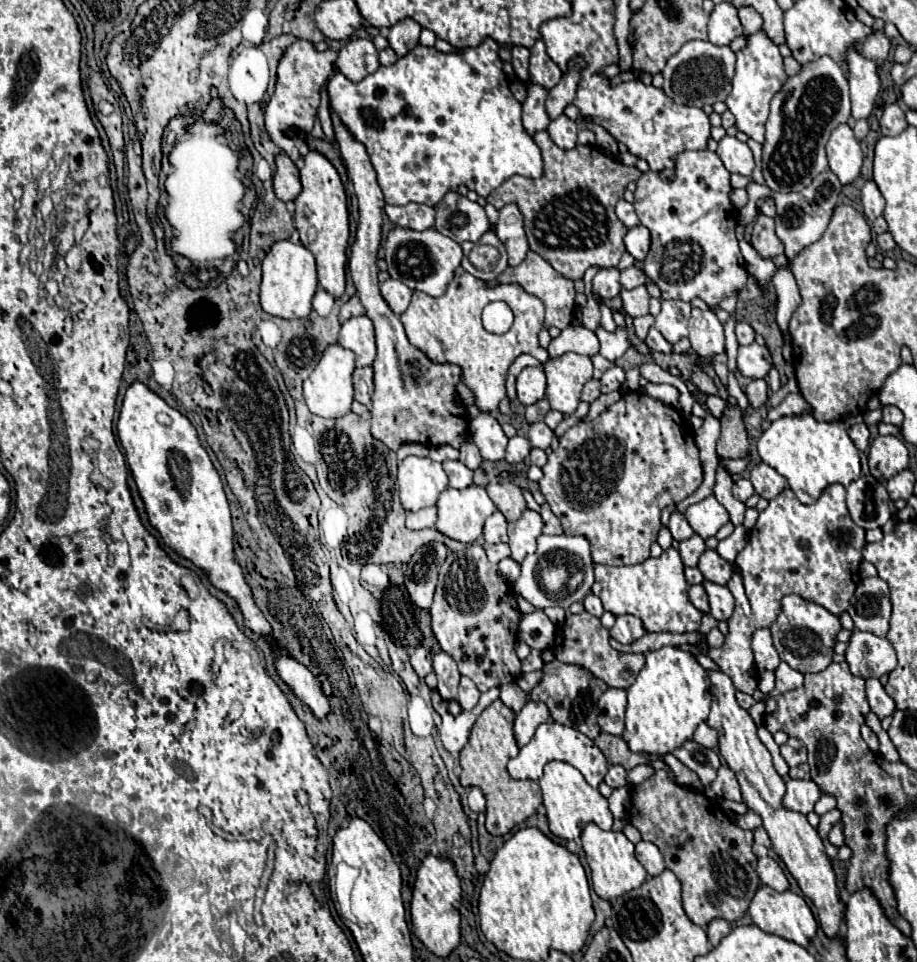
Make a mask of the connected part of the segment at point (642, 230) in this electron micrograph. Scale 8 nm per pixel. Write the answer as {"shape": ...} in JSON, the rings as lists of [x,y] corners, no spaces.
{"shape":[[[643,225],[629,229],[629,233],[625,235],[625,247],[637,261],[645,259],[649,245],[651,245],[651,235],[649,235],[647,227],[643,227]]]}

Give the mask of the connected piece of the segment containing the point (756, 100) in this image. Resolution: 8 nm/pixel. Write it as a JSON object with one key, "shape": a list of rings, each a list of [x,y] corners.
{"shape":[[[759,31],[755,35],[749,35],[747,47],[737,53],[737,69],[733,77],[733,91],[727,97],[727,107],[737,119],[737,129],[747,133],[751,139],[763,143],[765,135],[765,121],[769,115],[769,101],[771,97],[783,87],[787,81],[787,75],[783,71],[783,57],[771,39]]]}

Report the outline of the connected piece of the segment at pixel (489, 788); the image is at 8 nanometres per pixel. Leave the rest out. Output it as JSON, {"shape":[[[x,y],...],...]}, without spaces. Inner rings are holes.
{"shape":[[[497,699],[491,703],[475,721],[469,741],[459,753],[461,763],[461,785],[463,787],[479,787],[487,799],[487,831],[491,835],[507,835],[513,827],[523,823],[527,817],[537,813],[537,807],[542,804],[541,789],[537,781],[517,781],[507,773],[507,761],[519,753],[513,735],[513,721],[515,713]]]}

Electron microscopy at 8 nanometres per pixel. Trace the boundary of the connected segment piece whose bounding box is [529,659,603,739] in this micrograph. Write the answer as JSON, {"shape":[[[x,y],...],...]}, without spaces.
{"shape":[[[557,659],[551,661],[551,663],[545,663],[543,673],[545,673],[545,677],[529,693],[529,699],[543,701],[549,707],[551,717],[557,723],[573,727],[573,729],[585,733],[589,739],[595,739],[599,735],[595,703],[599,701],[599,697],[603,693],[603,681],[595,679],[595,675],[591,675],[591,671],[587,671],[585,667],[579,667],[579,665],[573,665],[573,663],[561,663]]]}

